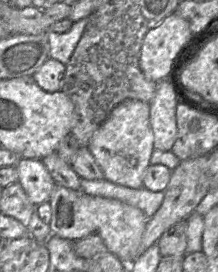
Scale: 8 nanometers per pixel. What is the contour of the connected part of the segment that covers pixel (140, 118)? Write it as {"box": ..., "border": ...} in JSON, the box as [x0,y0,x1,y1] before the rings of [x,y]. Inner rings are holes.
{"box":[88,99,154,189],"border":[[[127,99],[115,106],[93,134],[88,149],[104,173],[104,179],[132,189],[143,187],[145,172],[154,151],[149,103]]]}

